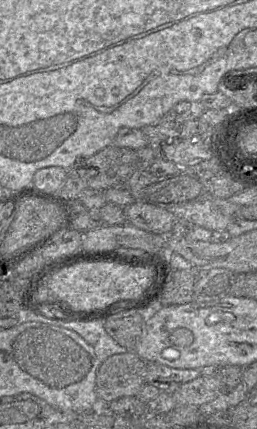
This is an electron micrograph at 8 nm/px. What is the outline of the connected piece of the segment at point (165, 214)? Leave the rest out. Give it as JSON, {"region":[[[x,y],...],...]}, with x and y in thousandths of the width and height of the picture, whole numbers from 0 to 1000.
{"region":[[[521,469],[482,485],[490,520],[607,548],[658,548],[685,506],[654,490],[603,478]]]}

